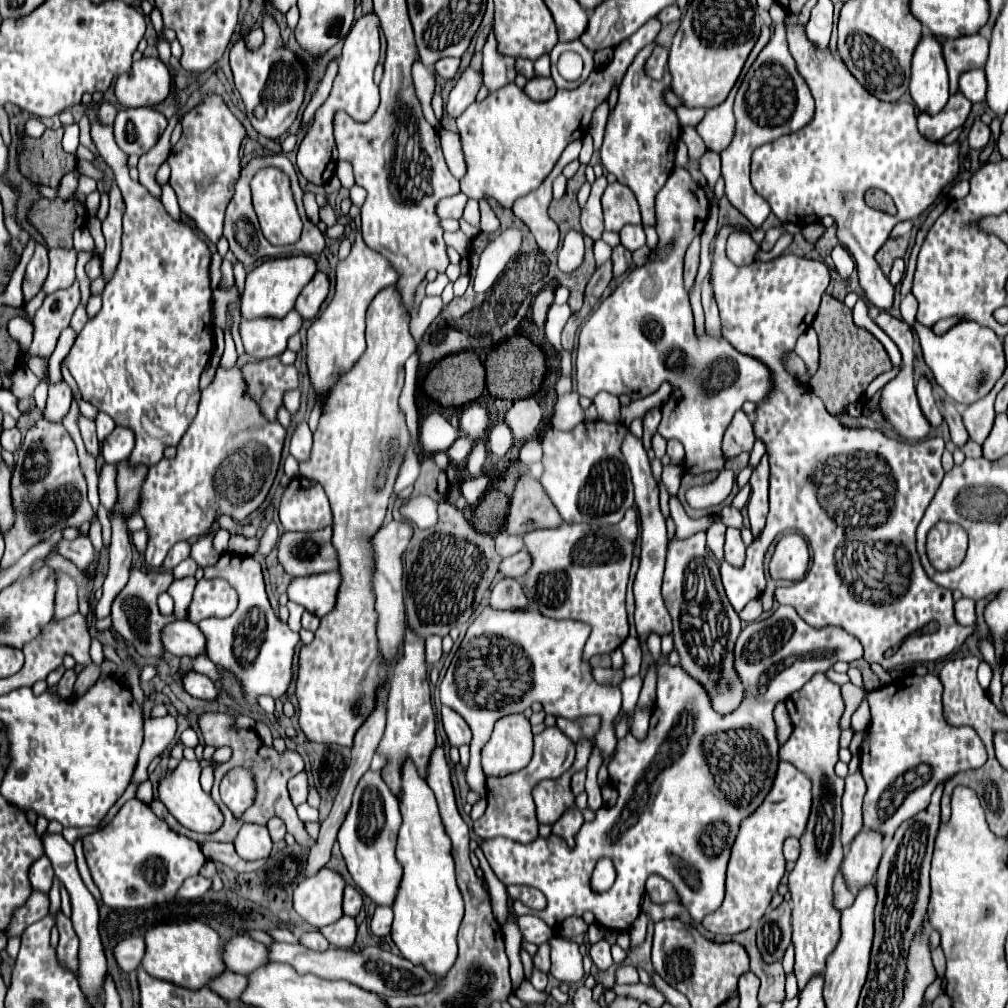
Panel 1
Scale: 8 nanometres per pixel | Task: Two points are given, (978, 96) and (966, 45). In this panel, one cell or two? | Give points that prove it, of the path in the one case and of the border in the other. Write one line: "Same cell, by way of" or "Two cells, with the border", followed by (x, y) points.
Two cells, with the border (958, 91), (959, 76), (964, 71), (974, 70), (975, 68), (984, 69)

